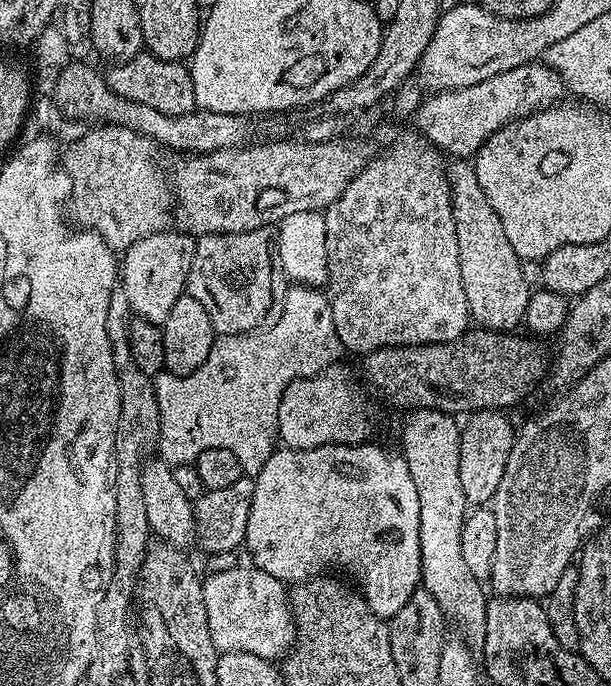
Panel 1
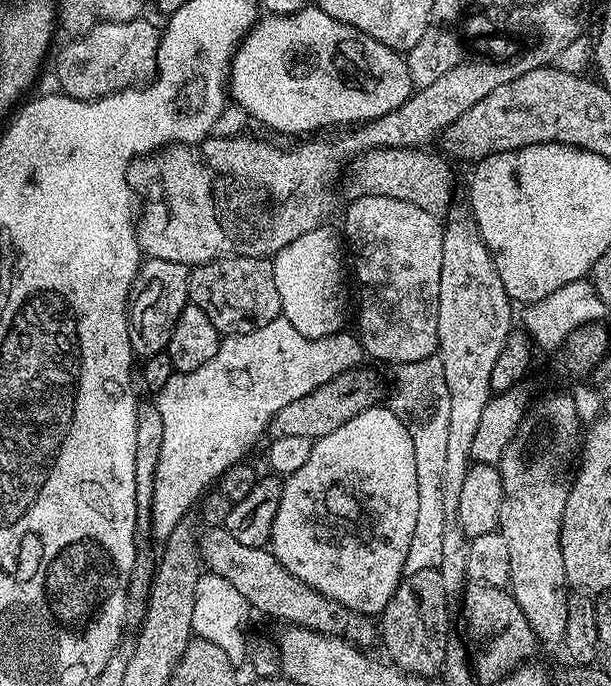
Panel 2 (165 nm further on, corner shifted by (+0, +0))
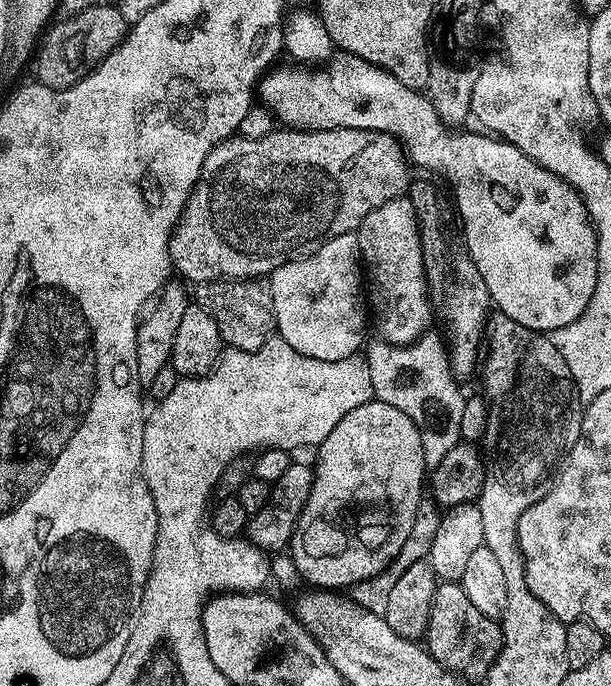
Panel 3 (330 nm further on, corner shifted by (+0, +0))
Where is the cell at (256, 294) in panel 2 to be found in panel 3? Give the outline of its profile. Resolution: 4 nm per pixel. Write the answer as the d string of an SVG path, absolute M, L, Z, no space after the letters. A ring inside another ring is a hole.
M215 280L195 285L195 307L206 310L218 326L221 341L228 348L257 352L267 340L273 339L276 315L272 309L272 293L256 280Z

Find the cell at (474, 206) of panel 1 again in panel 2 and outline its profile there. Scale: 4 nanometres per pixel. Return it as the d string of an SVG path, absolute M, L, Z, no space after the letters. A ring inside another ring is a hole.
M371 148L363 156L351 161L347 169L348 177L344 180L344 188L349 197L385 196L398 198L402 202L414 202L414 206L422 206L436 217L443 217L443 212L452 204L452 168L440 156L431 156L431 151L422 148Z

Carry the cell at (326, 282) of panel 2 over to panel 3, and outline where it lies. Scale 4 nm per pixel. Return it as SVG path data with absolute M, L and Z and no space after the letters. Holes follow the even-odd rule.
M356 232L338 234L322 250L278 266L270 274L271 280L275 331L298 354L319 360L350 360L365 347L366 300L362 295L360 237Z

